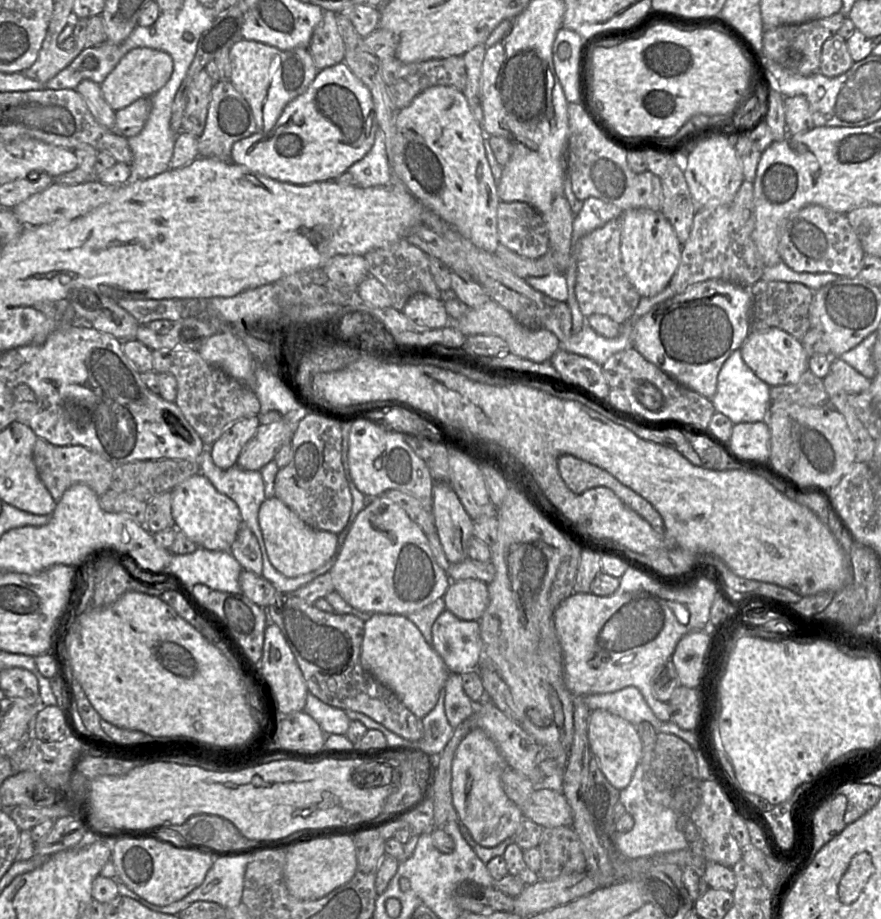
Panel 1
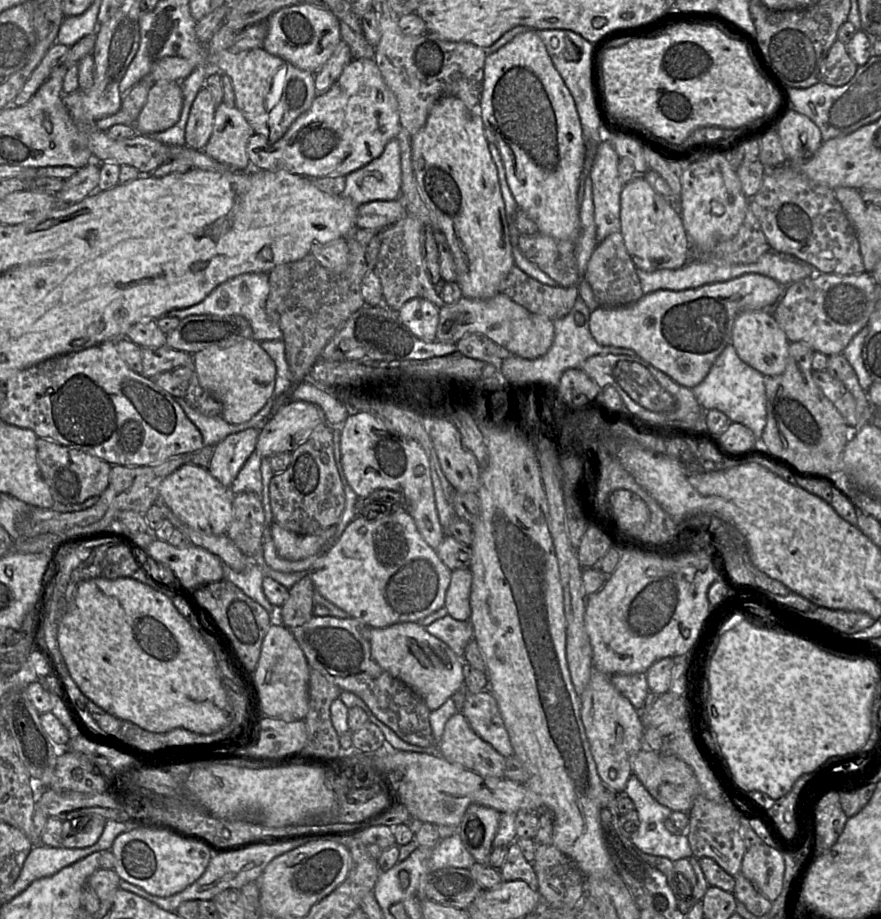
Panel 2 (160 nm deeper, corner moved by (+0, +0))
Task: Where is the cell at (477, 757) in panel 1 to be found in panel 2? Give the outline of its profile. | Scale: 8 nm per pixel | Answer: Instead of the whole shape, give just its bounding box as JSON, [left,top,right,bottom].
[458,804,501,865]

